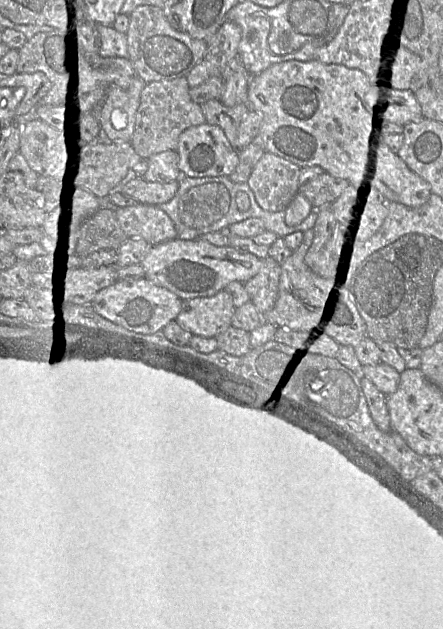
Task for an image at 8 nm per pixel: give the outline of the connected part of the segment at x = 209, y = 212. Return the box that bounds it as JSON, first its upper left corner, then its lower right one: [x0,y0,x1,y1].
[179,182,230,229]

